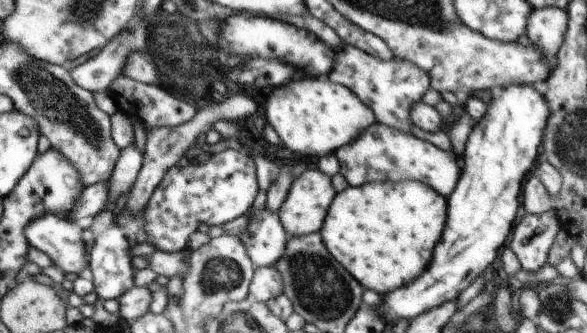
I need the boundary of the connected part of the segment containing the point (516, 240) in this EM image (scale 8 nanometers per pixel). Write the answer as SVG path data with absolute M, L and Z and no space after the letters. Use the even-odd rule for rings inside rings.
M555 211L525 214L512 230L509 248L516 254L524 271L536 273L547 263L550 248L562 229Z

